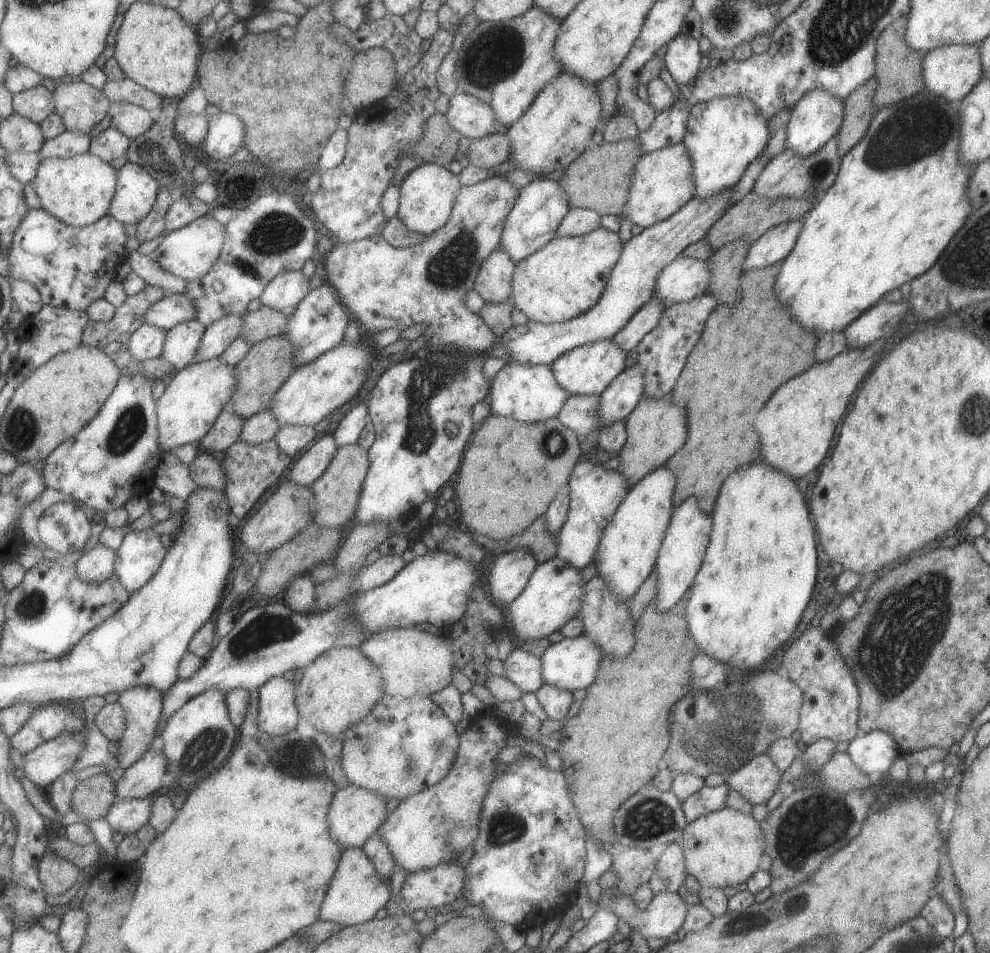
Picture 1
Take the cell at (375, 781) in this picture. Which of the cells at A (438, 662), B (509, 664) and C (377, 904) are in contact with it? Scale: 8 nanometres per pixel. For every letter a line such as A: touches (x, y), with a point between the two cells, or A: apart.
A: touches (409, 696)
B: apart
C: apart

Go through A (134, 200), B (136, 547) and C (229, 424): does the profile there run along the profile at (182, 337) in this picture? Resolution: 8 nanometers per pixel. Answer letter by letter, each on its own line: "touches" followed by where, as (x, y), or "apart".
A: apart
B: apart
C: apart

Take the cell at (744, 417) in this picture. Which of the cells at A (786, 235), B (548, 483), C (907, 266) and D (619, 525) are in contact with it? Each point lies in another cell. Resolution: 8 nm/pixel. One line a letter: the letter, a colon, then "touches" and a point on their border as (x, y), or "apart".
A: touches (761, 267)
B: apart
C: touches (787, 308)
D: touches (674, 484)

